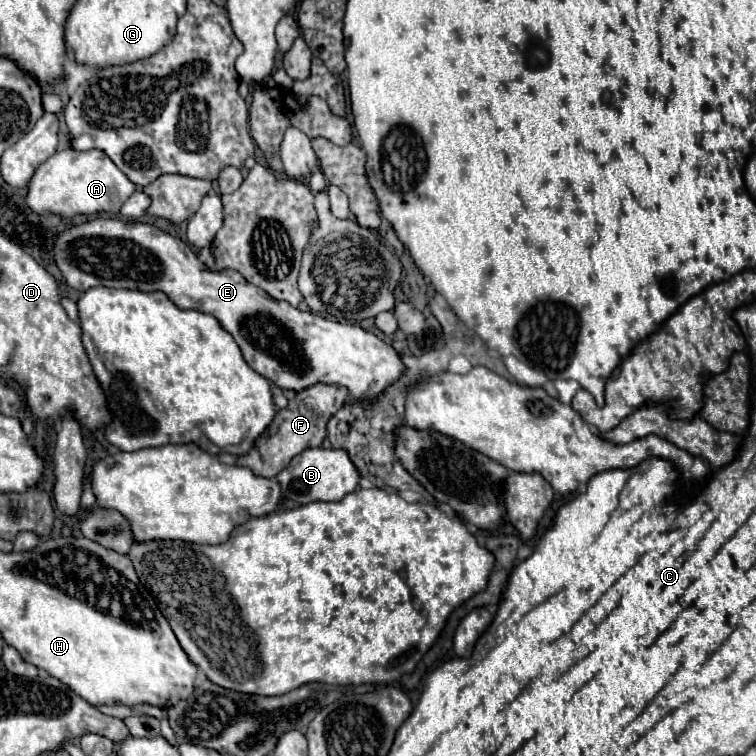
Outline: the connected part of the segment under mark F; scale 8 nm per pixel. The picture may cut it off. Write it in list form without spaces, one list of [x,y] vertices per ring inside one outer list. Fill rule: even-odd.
[[[318,383],[300,391],[282,411],[276,413],[268,431],[258,439],[258,443],[248,455],[240,457],[238,465],[252,469],[252,473],[260,477],[268,477],[268,479],[276,477],[290,463],[292,457],[296,457],[304,449],[322,445],[322,441],[326,439],[328,419],[346,403],[346,399],[348,399],[348,391],[336,385]]]

